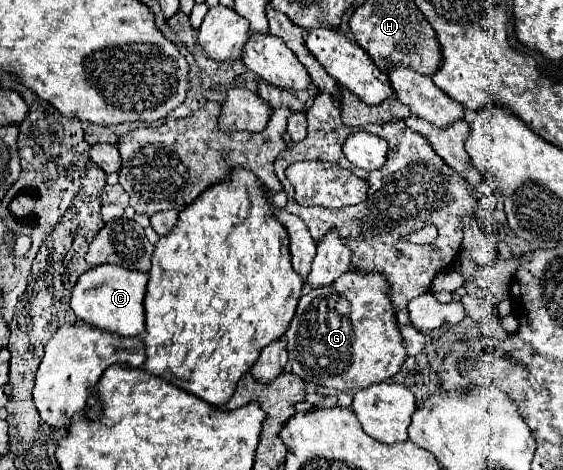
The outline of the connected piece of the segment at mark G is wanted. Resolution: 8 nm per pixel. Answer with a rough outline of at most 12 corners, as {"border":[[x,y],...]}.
{"border":[[381,274],[301,296],[285,338],[305,384],[361,390],[407,358]]}

